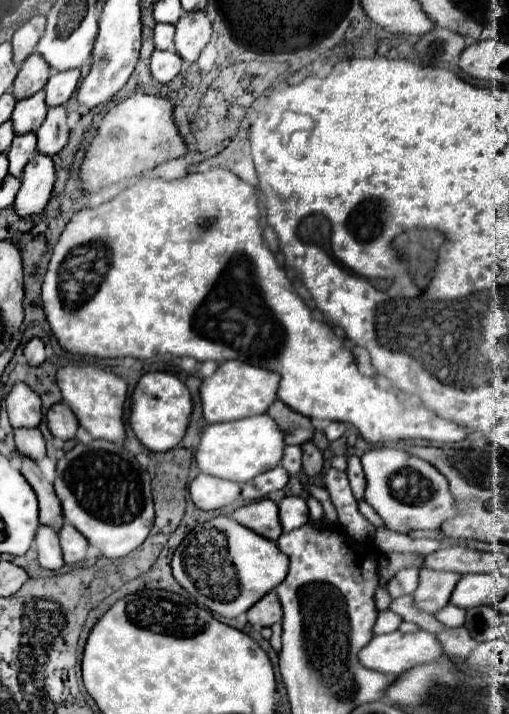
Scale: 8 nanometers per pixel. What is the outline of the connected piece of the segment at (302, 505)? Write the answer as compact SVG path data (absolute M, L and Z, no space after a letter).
M285 497L279 503L279 519L283 531L293 531L309 523L309 509L303 497Z

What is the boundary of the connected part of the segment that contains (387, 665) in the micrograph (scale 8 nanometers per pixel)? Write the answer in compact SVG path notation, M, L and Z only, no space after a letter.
M393 631L387 635L377 635L373 637L361 651L359 651L359 661L363 667L379 671L379 673L387 673L387 675L401 675L417 665L425 665L427 661L437 661L441 657L441 645L437 645L437 637L429 631L415 631L415 633L405 633L401 635L401 631Z

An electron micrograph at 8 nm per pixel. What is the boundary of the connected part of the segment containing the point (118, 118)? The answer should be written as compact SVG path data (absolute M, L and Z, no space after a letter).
M137 91L135 95L115 105L103 117L97 135L85 149L85 157L79 167L81 191L87 195L99 193L113 183L119 183L127 177L143 173L145 169L153 169L169 159L185 155L187 145L173 121L173 103L169 101L169 97Z

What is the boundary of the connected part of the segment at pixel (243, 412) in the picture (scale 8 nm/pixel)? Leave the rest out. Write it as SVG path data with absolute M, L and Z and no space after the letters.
M223 361L219 369L201 385L203 417L207 419L207 423L221 423L265 413L277 399L277 385L279 375L269 369L261 369L243 361Z

